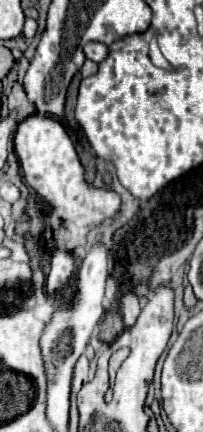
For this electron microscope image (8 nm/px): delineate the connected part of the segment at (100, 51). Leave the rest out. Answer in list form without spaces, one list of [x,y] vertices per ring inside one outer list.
[[[89,42],[85,48],[83,48],[85,56],[89,60],[95,60],[95,62],[101,62],[105,56],[107,56],[107,46],[101,44],[101,42]]]

